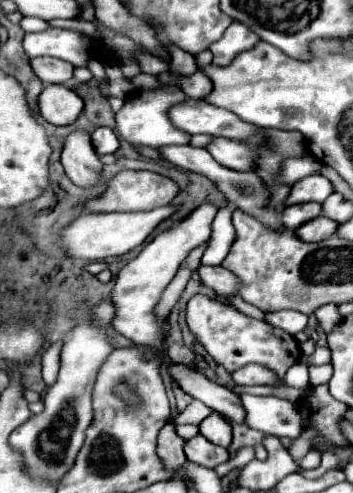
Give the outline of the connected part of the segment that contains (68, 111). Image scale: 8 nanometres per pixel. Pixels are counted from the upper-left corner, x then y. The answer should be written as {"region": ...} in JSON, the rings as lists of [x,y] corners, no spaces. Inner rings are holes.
{"region":[[[62,84],[46,86],[38,96],[40,116],[46,122],[56,124],[56,126],[72,124],[80,116],[82,108],[84,108],[82,98],[74,90],[62,86]]]}

